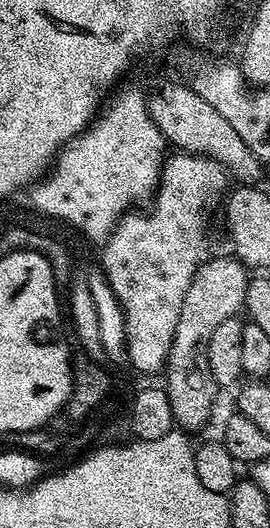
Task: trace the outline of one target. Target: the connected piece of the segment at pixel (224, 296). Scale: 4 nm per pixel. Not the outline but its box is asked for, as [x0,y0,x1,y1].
[166,258,249,433]

